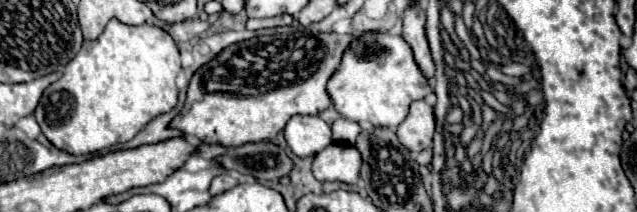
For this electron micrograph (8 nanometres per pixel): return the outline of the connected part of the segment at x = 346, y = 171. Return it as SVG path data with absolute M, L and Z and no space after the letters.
M329 144L313 158L313 176L321 182L339 180L345 184L355 184L359 178L361 154L355 146L347 144Z

